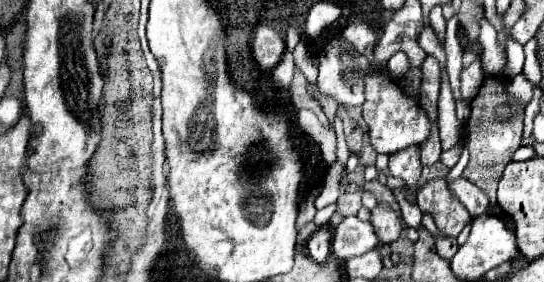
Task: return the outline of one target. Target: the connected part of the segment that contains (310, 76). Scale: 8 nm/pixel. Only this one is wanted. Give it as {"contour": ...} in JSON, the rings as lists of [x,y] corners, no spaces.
{"contour":[[[300,40],[297,44],[293,51],[293,56],[297,68],[305,75],[312,87],[315,87],[317,84],[318,71],[316,71],[316,67],[303,40]]]}

